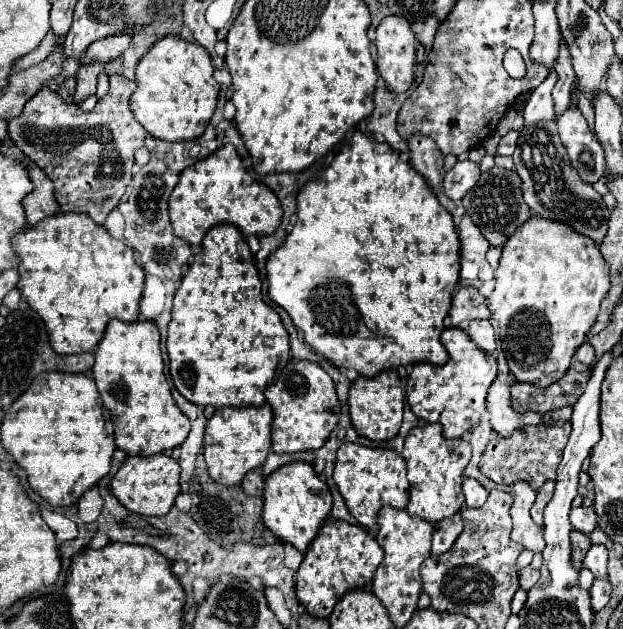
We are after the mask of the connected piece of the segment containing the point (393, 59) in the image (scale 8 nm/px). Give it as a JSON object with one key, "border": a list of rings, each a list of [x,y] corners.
{"border":[[[388,16],[376,28],[376,68],[378,68],[378,74],[386,80],[388,90],[396,94],[406,92],[414,82],[414,74],[412,74],[414,58],[416,58],[414,44],[416,44],[416,38],[406,18]]]}

